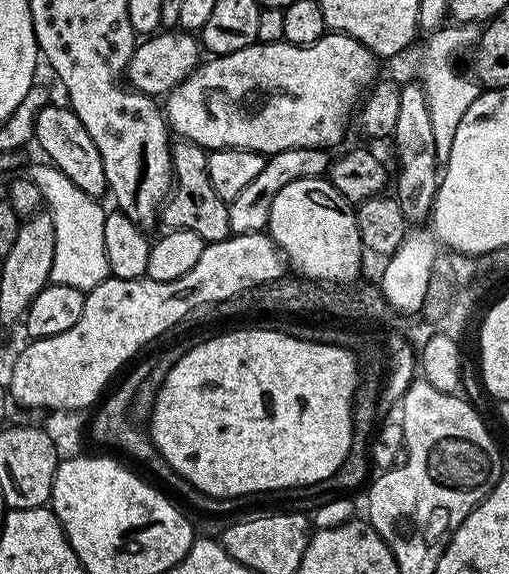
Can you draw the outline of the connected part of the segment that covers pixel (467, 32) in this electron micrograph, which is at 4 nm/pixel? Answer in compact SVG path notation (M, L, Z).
M476 22L445 25L432 32L423 45L415 43L399 52L398 55L389 57L385 63L390 80L396 81L400 85L418 81L424 89L433 127L437 160L441 163L448 162L451 145L454 143L455 130L459 127L459 122L467 113L467 109L471 107L481 92L480 86L472 78L468 76L465 78L457 73L451 57L455 51L474 44L480 34L481 29Z

